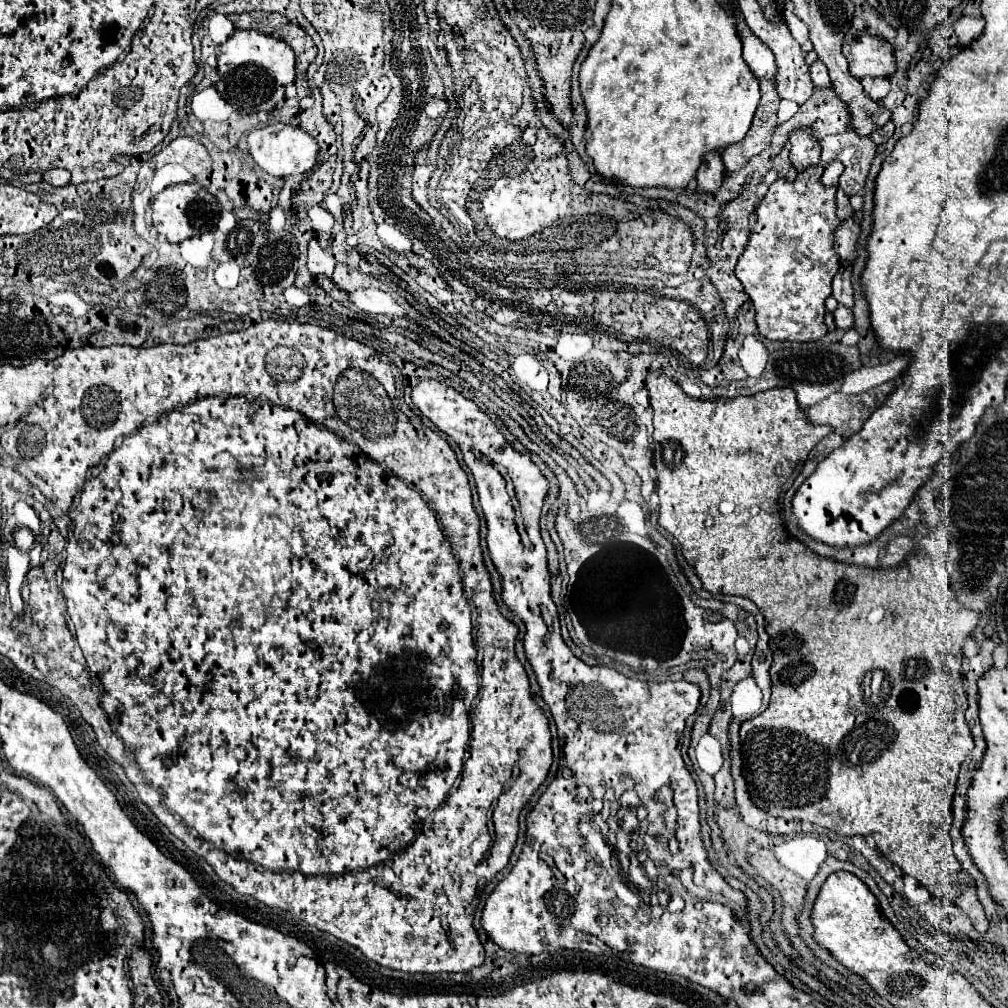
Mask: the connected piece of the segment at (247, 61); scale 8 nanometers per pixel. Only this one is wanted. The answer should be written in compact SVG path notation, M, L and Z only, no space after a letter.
M235 30L227 42L219 46L217 56L217 74L219 80L215 84L217 92L227 100L235 110L239 112L259 112L259 110L273 110L279 100L285 96L285 86L293 82L295 78L295 54L293 50L283 42L269 34L257 32L257 30Z

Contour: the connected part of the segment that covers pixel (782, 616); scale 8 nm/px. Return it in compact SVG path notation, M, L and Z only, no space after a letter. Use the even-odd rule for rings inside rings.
M649 370L649 376L645 378L645 386L649 390L651 408L653 408L653 428L655 428L653 430L653 464L657 470L657 494L661 498L659 520L657 520L659 526L679 540L683 558L701 578L703 588L707 592L745 596L751 602L755 602L755 606L765 616L765 630L769 634L769 648L773 652L773 664L769 670L771 690L773 690L771 702L765 712L761 712L759 716L751 720L745 720L739 730L743 778L747 778L753 804L775 818L783 818L787 822L807 820L827 830L833 830L839 836L853 836L853 834L873 836L879 852L887 860L891 860L897 868L901 868L903 874L913 876L919 886L929 890L931 896L951 898L971 918L973 928L979 934L985 934L989 928L989 920L985 918L985 912L981 904L977 902L975 880L959 866L953 854L953 840L949 834L951 820L953 820L951 806L953 806L957 774L959 774L961 762L971 754L975 746L969 726L965 724L965 718L963 718L967 710L967 694L963 690L963 676L961 676L961 662L963 662L961 650L965 646L965 640L973 634L979 622L979 614L963 608L955 600L943 560L937 560L937 568L935 568L935 562L931 562L931 558L917 554L915 558L907 560L907 564L893 568L893 570L861 570L861 568L853 568L853 566L845 566L839 562L819 558L813 552L809 552L803 544L795 542L793 538L787 538L785 526L779 520L777 500L791 486L795 476L801 472L801 466L809 450L831 432L829 426L815 426L807 422L803 410L799 408L795 400L795 392L791 388L773 388L773 390L759 392L755 396L739 396L739 398L729 398L729 400L693 400L685 396L685 392L677 386L673 378L669 378L667 374L659 374L655 370ZM877 670L881 670L879 684L873 680L873 672Z

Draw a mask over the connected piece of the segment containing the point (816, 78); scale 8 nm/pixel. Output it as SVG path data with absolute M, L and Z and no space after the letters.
M817 60L815 64L811 64L809 70L811 70L811 80L813 80L815 88L823 88L823 90L831 88L831 80L829 80L827 68L825 68L825 64L821 60Z

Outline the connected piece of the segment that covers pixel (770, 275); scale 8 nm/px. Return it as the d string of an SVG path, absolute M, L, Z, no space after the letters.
M809 166L789 182L779 178L759 202L757 224L749 244L741 254L735 274L755 306L755 322L761 336L769 340L815 342L827 334L825 298L831 296L831 282L839 270L833 250L833 232L839 224L835 216L837 186L825 186L821 176L825 166Z

